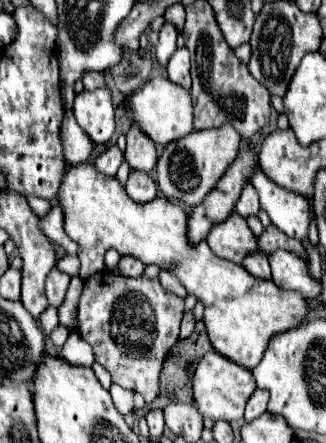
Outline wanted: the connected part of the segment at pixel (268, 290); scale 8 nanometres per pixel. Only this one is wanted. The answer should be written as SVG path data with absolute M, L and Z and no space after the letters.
M90 160L70 166L70 170L66 172L60 184L58 202L64 210L64 232L78 244L78 256L82 260L82 278L92 276L94 272L100 272L104 268L104 252L108 248L114 248L122 256L124 254L136 256L144 264L162 264L174 276L180 278L180 282L186 286L190 294L194 294L204 304L206 308L204 322L216 352L234 360L234 364L242 364L242 368L246 370L252 370L262 360L264 350L268 348L272 336L298 328L300 324L306 322L306 314L310 306L300 292L282 290L272 280L254 278L240 264L230 264L230 260L222 260L214 256L214 252L210 252L210 246L206 242L200 242L198 246L190 246L186 240L188 214L180 204L170 202L166 198L156 198L152 202L138 204L126 194L126 190L118 184L116 178L102 176Z

